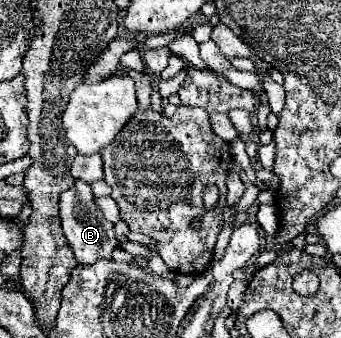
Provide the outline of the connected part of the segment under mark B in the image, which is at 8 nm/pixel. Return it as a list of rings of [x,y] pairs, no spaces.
[[[76,181],[68,191],[60,193],[60,219],[62,219],[62,229],[64,235],[74,251],[74,257],[78,263],[82,265],[92,265],[98,259],[110,259],[112,249],[118,245],[116,235],[112,231],[112,223],[104,219],[104,215],[100,213],[100,209],[96,209],[94,203],[94,195],[88,183],[84,181]]]

